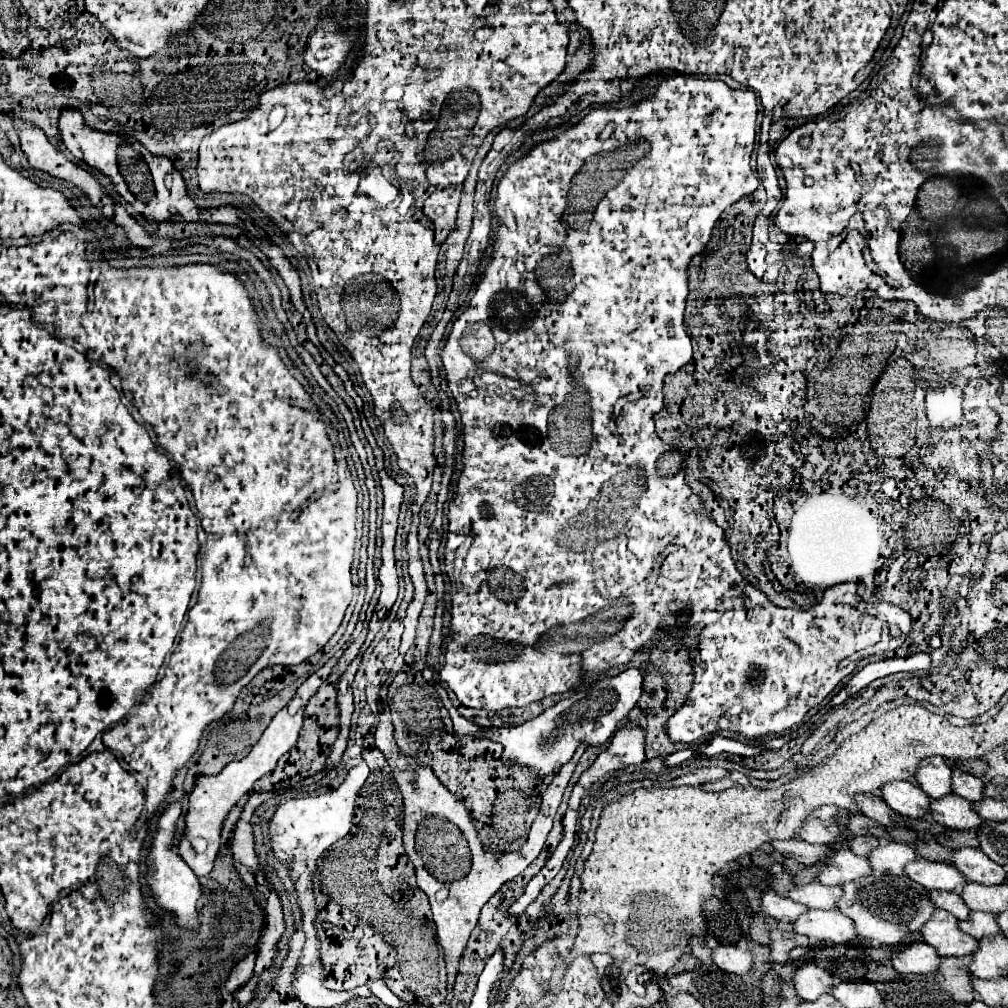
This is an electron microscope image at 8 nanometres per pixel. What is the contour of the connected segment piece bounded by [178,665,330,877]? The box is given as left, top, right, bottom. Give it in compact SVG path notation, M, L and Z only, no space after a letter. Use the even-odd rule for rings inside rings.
M324 665L322 669L318 669L314 675L310 675L298 689L296 689L296 699L302 701L300 709L296 713L290 713L288 707L280 709L274 719L270 721L268 729L264 731L264 735L260 737L260 741L252 747L252 751L242 759L242 761L232 761L228 763L218 775L214 777L198 777L196 781L196 787L194 791L190 793L190 807L188 807L188 815L186 815L186 833L184 833L184 839L180 841L178 849L180 849L180 855L184 855L184 861L190 865L190 869L198 875L198 877L204 877L212 871L212 865L214 865L214 859L218 855L218 849L220 849L220 839L222 839L222 823L226 819L226 815L230 813L230 809L238 803L238 799L246 793L252 791L252 785L274 771L278 759L288 753L294 745L296 745L296 739L298 739L298 733L302 729L302 721L304 721L304 707L308 703L308 699L318 691L318 687L328 679L330 675L330 665Z

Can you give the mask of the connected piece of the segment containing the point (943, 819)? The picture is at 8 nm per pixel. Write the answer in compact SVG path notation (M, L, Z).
M954 793L942 799L932 799L932 819L948 829L960 831L972 831L984 825L984 819L974 809L974 803Z

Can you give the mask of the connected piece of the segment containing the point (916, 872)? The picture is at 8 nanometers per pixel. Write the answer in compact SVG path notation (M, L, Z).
M926 859L914 861L914 865L906 865L906 875L920 883L926 889L936 891L956 891L962 893L966 885L966 877L954 865L948 863L934 863Z

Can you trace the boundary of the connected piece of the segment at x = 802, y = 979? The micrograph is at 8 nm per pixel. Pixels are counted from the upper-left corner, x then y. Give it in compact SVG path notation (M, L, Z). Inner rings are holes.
M814 963L802 965L796 971L794 985L804 985L804 995L798 995L802 1001L816 1001L820 995L830 993L836 987L834 977Z

